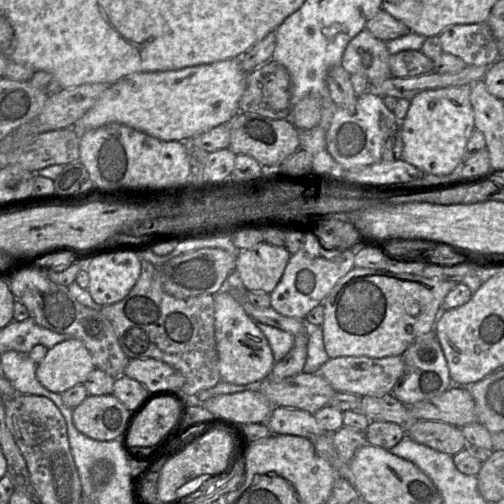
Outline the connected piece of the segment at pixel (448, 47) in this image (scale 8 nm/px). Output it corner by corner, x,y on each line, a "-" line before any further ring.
487,23
456,24
439,35
443,52
461,58
466,65
490,66
499,57
499,41

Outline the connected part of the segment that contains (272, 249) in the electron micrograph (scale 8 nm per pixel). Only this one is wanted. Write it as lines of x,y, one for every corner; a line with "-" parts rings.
260,242
251,249
238,251
235,270
246,291
270,294
279,283
290,257
285,247

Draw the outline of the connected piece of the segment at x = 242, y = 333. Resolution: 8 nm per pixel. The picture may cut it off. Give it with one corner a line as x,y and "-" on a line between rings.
223,289
214,295
214,317
221,381
256,386
266,379
275,364
271,347
257,322
247,315
233,292

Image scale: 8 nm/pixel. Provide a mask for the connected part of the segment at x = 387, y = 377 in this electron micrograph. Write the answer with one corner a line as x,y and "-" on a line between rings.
343,356
329,359
324,363
318,374
321,375
335,390
364,396
383,396
391,393
396,381
404,371
402,356
370,358
366,356

